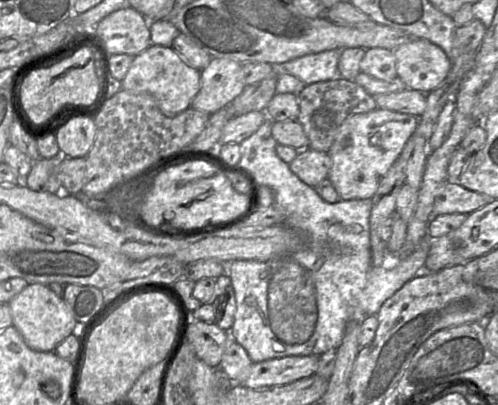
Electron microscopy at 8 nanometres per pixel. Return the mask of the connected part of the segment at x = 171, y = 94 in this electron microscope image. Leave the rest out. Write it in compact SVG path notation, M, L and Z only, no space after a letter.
M150 45L135 56L124 77L122 89L129 93L147 93L153 96L160 111L174 117L191 107L201 87L200 71L188 65L172 47Z

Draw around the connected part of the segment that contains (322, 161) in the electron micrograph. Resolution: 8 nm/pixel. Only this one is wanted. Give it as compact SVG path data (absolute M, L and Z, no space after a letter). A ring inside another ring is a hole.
M310 148L298 151L296 158L289 164L291 171L311 187L328 177L332 161L328 153Z

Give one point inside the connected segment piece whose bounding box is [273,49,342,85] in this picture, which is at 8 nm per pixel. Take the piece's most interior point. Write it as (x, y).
(322, 66)

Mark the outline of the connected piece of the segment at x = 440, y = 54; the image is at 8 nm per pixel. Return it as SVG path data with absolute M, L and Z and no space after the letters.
M411 39L394 49L397 77L409 89L424 94L443 83L451 69L451 62L438 45L427 39Z

